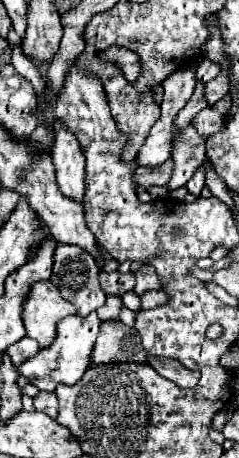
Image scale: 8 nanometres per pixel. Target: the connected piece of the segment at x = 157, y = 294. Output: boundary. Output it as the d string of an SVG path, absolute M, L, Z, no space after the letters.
M150 291L150 293L144 293L140 295L142 297L142 309L154 309L154 307L160 307L168 301L168 295L166 291Z

